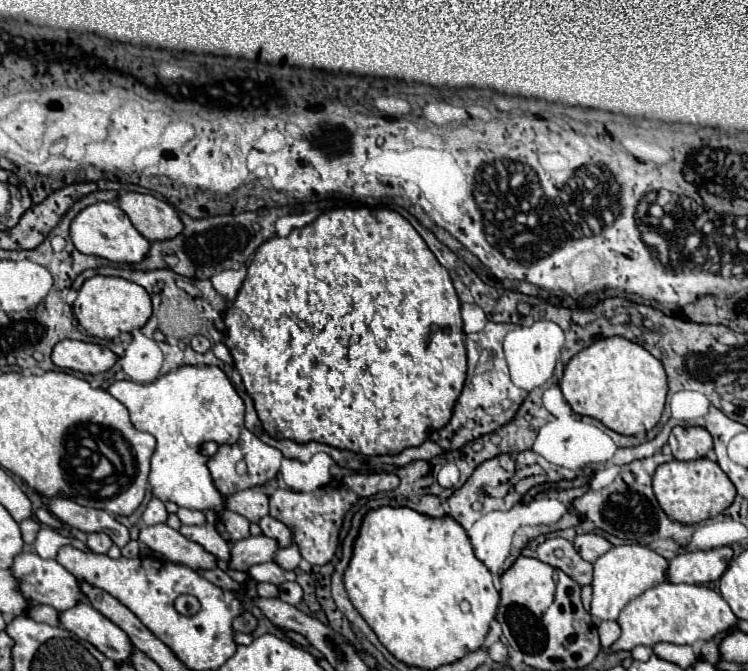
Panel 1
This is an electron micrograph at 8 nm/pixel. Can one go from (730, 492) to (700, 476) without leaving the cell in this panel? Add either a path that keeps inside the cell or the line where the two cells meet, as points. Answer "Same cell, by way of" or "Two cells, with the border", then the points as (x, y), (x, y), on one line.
Same cell, by way of (714, 489)

